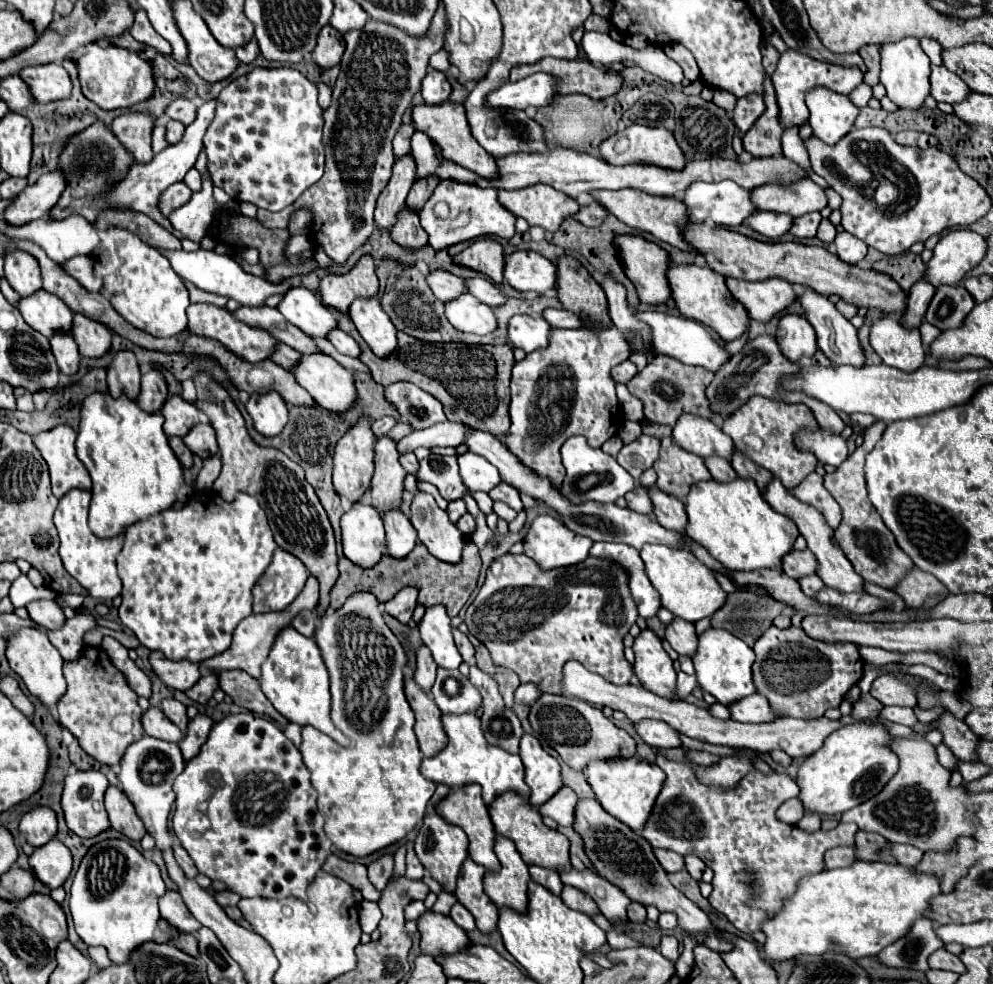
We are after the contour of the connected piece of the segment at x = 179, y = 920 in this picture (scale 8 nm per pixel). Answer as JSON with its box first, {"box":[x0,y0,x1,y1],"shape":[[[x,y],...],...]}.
{"box":[155,890,201,944],"shape":[[[167,890],[167,894],[163,898],[159,898],[159,910],[161,910],[161,918],[171,926],[171,930],[169,932],[159,932],[155,936],[157,944],[171,942],[175,932],[195,934],[201,928],[201,924],[193,918],[193,914],[189,914],[187,906],[181,902],[181,896],[177,892]]]}

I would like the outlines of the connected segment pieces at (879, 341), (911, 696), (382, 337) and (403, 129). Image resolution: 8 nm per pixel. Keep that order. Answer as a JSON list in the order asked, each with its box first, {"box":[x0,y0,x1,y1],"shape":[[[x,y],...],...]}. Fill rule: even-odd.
[{"box":[871,316,925,372],"shape":[[[893,316],[879,318],[871,326],[871,346],[881,356],[883,364],[893,368],[915,372],[925,362],[925,348],[921,344],[919,330],[901,328]]]},{"box":[871,676,921,708],"shape":[[[879,676],[873,686],[871,686],[871,694],[883,704],[883,706],[909,706],[915,708],[917,706],[917,688],[921,682],[911,680],[899,680],[895,676]]]},{"box":[349,296,397,358],"shape":[[[377,296],[369,298],[369,302],[353,302],[349,314],[377,358],[389,358],[397,350],[397,328],[383,312]]]},{"box":[392,124,414,157],"shape":[[[402,124],[392,141],[395,157],[401,157],[411,150],[410,142],[414,132],[412,124]]]}]

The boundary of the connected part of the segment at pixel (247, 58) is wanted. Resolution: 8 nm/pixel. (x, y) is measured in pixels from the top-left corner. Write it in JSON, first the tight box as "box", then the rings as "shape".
{"box":[236,40,260,64],"shape":[[[252,40],[245,46],[236,49],[236,56],[240,62],[249,64],[253,62],[260,54],[260,50],[256,40]]]}

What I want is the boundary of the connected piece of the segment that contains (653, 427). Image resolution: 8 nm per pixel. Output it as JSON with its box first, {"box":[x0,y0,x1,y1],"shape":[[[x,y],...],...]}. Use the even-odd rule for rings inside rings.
{"box":[641,420,671,438],"shape":[[[641,420],[641,430],[643,430],[643,434],[657,436],[657,438],[671,436],[671,428],[669,426],[661,426],[661,424],[655,424],[655,422],[649,422],[649,420]]]}

